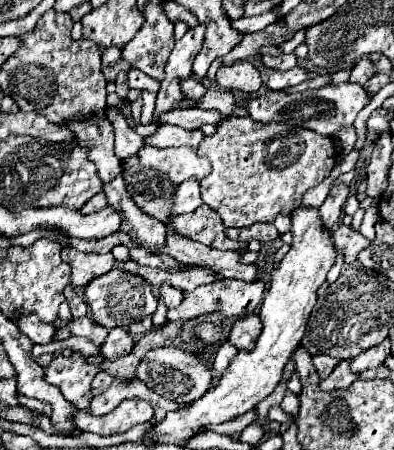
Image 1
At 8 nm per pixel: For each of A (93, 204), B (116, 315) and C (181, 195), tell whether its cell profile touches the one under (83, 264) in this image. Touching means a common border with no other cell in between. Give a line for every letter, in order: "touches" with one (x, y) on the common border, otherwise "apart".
A: apart
B: touches (99, 276)
C: apart

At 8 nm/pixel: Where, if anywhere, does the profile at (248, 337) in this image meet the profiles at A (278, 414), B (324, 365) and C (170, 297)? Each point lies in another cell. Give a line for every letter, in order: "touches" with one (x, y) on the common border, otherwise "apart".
A: apart
B: apart
C: apart

